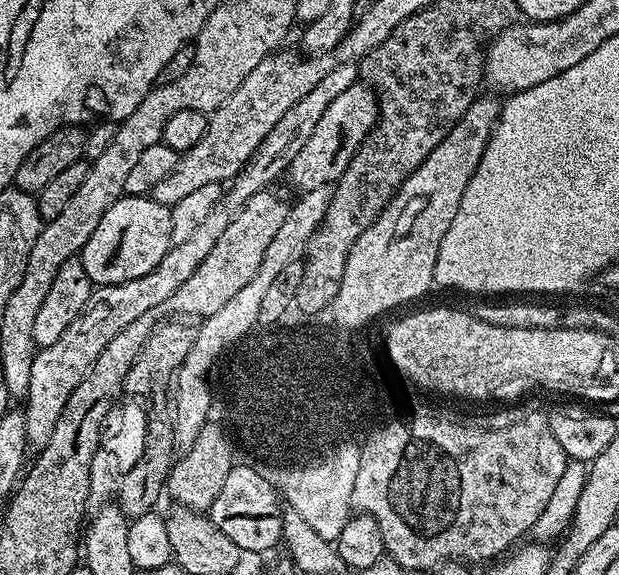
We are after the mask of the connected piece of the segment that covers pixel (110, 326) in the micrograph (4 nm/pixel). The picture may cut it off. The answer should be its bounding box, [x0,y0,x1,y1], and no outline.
[23,61,359,453]

